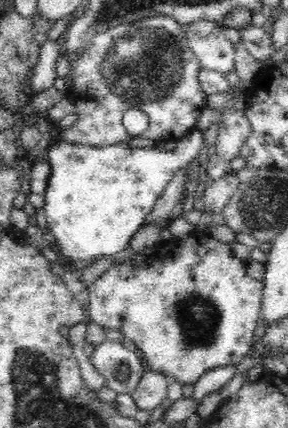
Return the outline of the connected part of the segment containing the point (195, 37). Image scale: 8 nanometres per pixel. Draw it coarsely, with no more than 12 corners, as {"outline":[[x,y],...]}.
{"outline":[[201,18],[183,28],[201,67],[235,69],[222,24]]}

